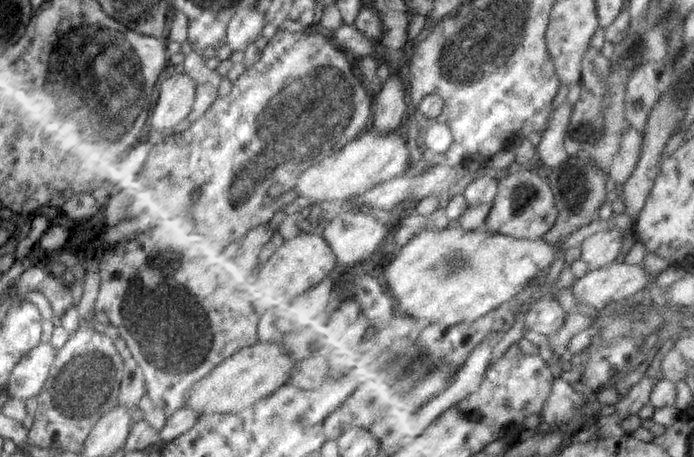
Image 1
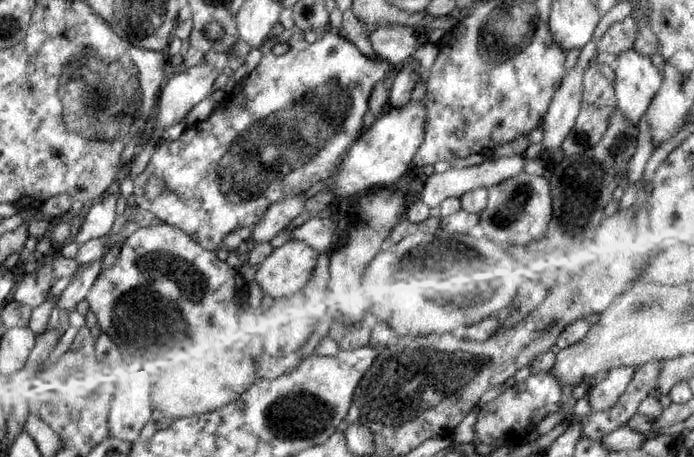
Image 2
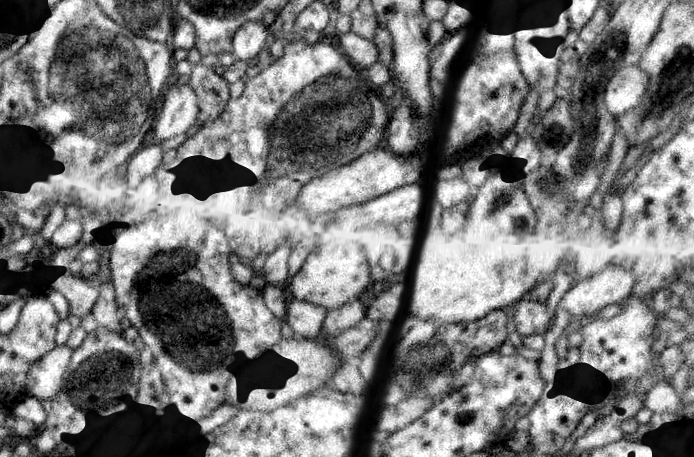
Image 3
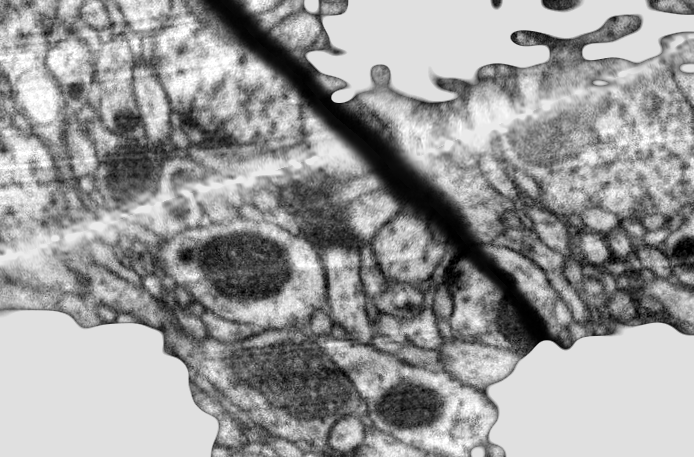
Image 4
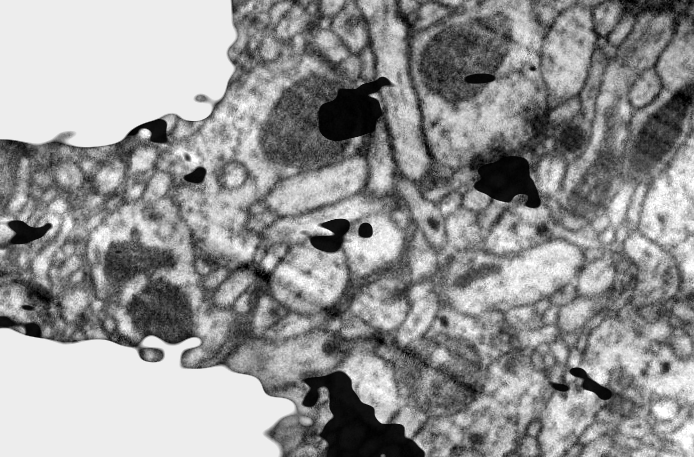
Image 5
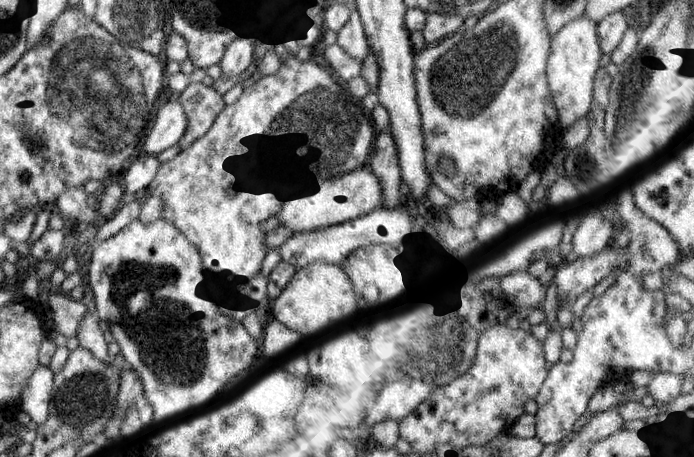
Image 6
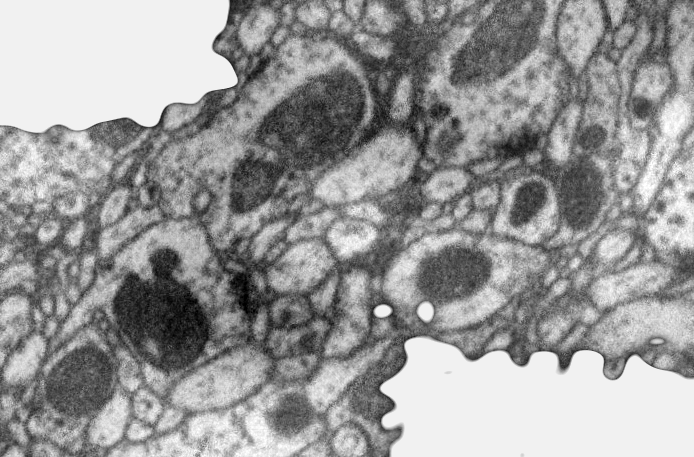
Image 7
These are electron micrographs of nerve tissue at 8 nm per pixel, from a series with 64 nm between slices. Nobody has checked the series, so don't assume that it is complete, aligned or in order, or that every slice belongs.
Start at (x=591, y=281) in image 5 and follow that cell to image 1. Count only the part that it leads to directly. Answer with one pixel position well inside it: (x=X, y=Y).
(x=598, y=251)

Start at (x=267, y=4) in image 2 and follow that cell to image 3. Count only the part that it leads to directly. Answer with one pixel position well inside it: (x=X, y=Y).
(x=247, y=41)

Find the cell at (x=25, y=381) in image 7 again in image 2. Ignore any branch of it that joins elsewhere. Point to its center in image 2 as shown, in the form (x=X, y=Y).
(x=15, y=344)

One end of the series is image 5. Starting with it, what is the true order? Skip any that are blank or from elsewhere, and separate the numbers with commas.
5, 6, 3, 1, 7, 4, 2

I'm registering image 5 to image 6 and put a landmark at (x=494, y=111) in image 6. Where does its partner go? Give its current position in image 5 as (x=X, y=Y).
(x=490, y=91)

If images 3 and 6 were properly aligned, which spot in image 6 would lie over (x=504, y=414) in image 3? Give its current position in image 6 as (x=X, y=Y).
(x=515, y=396)

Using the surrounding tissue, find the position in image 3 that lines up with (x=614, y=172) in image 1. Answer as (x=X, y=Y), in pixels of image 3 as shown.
(x=593, y=173)

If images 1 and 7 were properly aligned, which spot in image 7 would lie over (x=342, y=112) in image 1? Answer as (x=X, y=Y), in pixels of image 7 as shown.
(x=347, y=117)

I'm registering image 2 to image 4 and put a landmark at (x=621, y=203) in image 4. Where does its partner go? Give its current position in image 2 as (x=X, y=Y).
(x=39, y=191)

